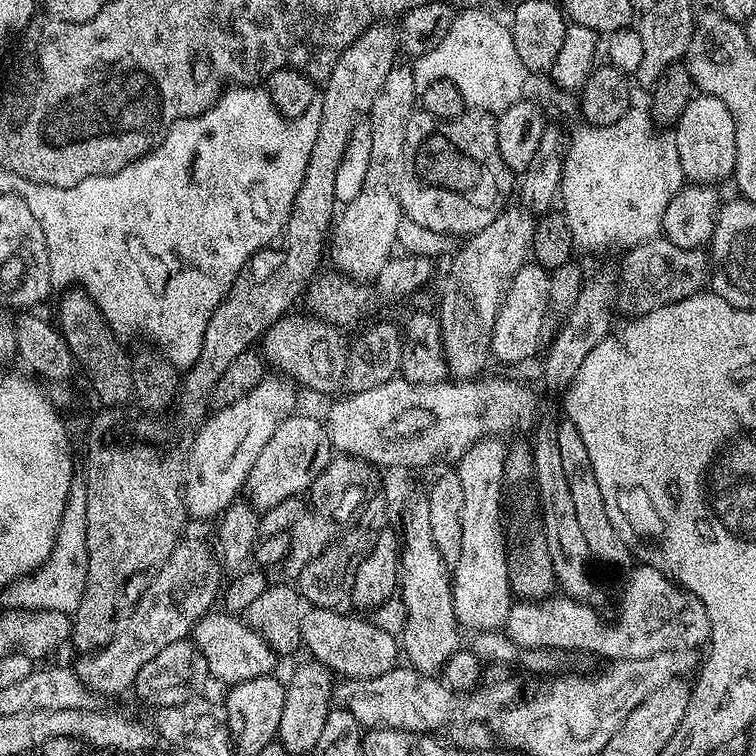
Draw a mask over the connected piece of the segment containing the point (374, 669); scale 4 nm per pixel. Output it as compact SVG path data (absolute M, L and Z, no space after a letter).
M309 607L304 612L302 622L302 634L300 639L303 647L313 661L324 664L337 677L346 680L369 680L386 674L392 668L397 667L401 659L402 648L396 640L384 628L363 620L363 615L343 616L343 611L335 608Z

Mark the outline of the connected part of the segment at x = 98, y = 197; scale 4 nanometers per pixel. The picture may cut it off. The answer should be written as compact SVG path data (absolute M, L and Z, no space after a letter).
M229 86L216 99L214 106L210 106L210 110L206 110L201 116L191 116L174 122L172 129L164 135L164 141L153 152L148 152L140 160L115 172L113 176L91 176L74 186L63 188L39 184L22 178L22 174L16 174L16 180L20 180L20 184L16 184L16 194L26 200L31 213L38 218L38 223L42 226L46 249L49 251L50 278L53 285L57 289L60 287L60 290L67 290L73 286L83 288L108 317L108 325L115 330L117 336L121 338L145 336L148 339L145 341L159 348L177 370L191 368L198 362L210 314L214 314L218 305L223 304L238 274L248 267L248 259L255 252L261 252L263 248L269 247L288 225L288 215L294 208L294 198L302 186L310 162L310 152L314 150L314 142L318 138L318 122L322 122L322 106L318 102L308 107L306 114L285 118L276 109L267 87Z

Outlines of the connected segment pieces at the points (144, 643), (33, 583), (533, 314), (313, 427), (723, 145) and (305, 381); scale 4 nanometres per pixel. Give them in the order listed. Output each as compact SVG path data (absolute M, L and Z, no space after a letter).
M181 539L174 546L170 558L166 558L163 566L156 569L155 576L140 595L136 607L131 609L130 615L123 621L116 637L99 652L81 655L80 661L74 664L74 671L89 692L116 696L127 688L129 691L138 678L138 670L142 670L150 658L166 650L166 646L173 642L189 639L196 623L213 611L215 604L212 603L215 600L217 603L222 592L221 561L217 553L212 553L202 541L188 539Z
M83 483L72 485L72 493L68 496L66 510L62 514L62 522L56 535L56 545L50 558L43 566L36 569L30 576L21 576L13 584L3 589L2 596L8 599L9 609L24 609L26 611L62 611L75 613L76 607L82 602L82 594L86 594L86 574L88 573L88 547L86 546L86 494Z
M535 262L525 263L510 281L504 300L498 310L492 335L492 356L504 364L520 364L536 351L539 353L540 339L544 336L544 323L550 317L548 307L548 272Z
M300 415L287 416L276 427L270 442L262 446L262 454L258 454L258 462L254 462L254 470L250 470L246 496L257 510L278 506L278 502L286 502L286 498L303 497L318 474L322 474L322 470L326 470L332 461L334 449L325 421Z
M704 93L693 95L674 126L673 136L687 181L715 185L718 181L727 181L731 177L737 151L734 143L734 120L724 102Z
M289 314L278 318L274 326L265 330L262 337L262 355L269 365L272 364L277 373L283 374L289 380L295 382L301 389L309 388L312 392L336 392L341 391L344 375L346 374L346 364L348 362L349 341L344 341L345 333L334 324L328 324L321 320L319 316L303 314L304 316L295 316Z

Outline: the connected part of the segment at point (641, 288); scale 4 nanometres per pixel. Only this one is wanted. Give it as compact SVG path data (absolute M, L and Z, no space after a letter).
M663 238L644 240L640 244L631 245L627 249L624 261L620 264L620 276L618 272L618 287L614 292L614 304L617 309L625 312L625 317L635 318L645 316L659 308L665 308L684 298L695 296L709 283L710 280L710 256L704 248L683 248L674 246L674 242Z

